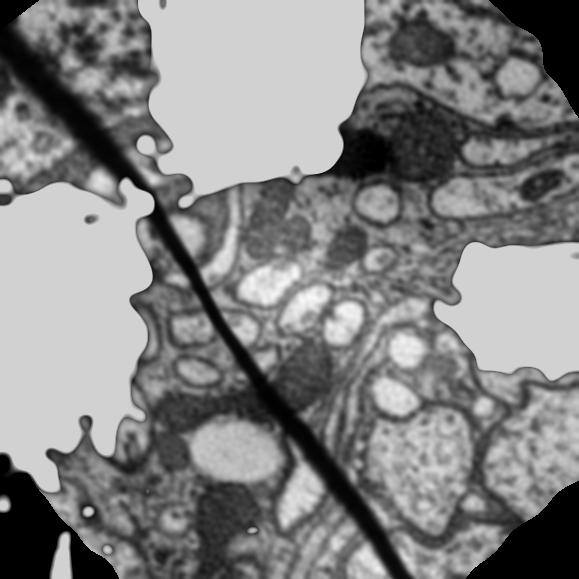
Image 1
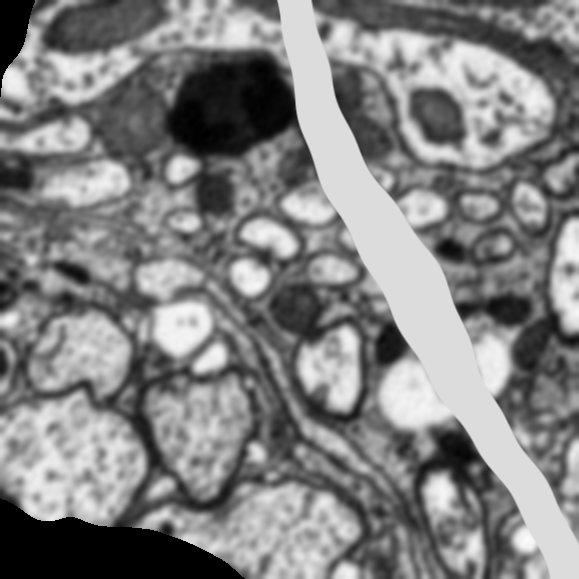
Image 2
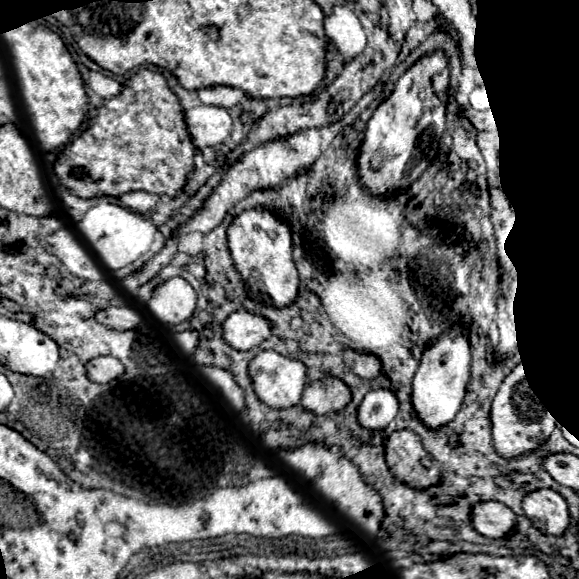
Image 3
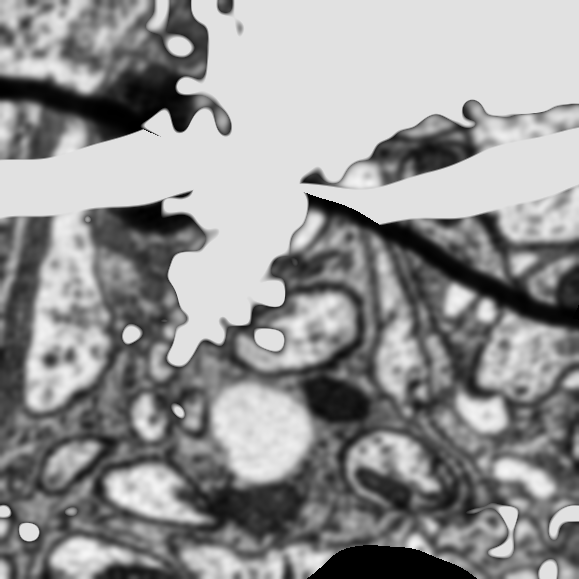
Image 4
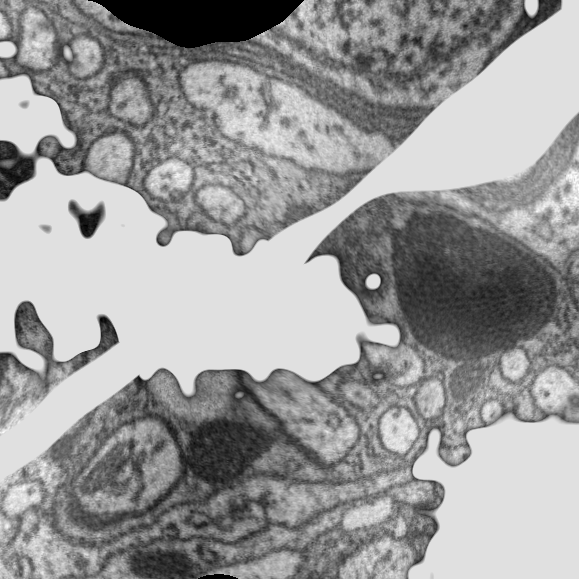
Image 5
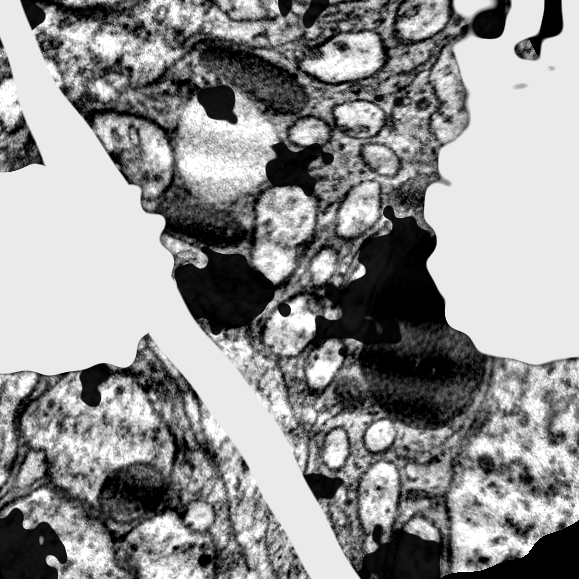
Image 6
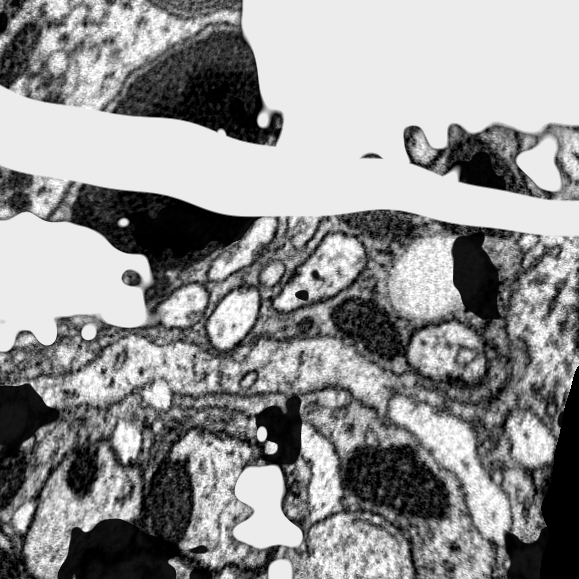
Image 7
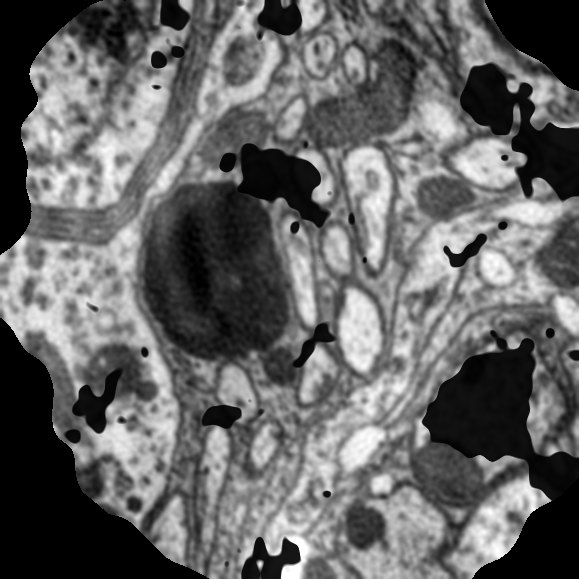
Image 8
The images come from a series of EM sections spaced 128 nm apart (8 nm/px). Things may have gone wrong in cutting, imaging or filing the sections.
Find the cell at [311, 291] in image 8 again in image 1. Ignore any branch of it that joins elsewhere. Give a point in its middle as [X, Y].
[270, 284]

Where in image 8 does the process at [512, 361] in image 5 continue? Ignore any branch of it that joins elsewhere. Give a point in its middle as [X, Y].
[236, 393]

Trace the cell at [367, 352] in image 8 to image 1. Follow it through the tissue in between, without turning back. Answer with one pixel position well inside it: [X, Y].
[343, 324]

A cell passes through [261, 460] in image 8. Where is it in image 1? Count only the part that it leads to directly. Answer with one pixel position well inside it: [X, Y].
[379, 259]

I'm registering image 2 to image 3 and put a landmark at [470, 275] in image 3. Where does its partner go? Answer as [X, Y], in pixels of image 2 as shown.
[577, 336]

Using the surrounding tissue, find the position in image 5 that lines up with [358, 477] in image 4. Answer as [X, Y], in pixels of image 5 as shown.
[117, 451]

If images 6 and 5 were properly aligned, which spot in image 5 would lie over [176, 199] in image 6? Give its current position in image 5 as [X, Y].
[204, 437]

